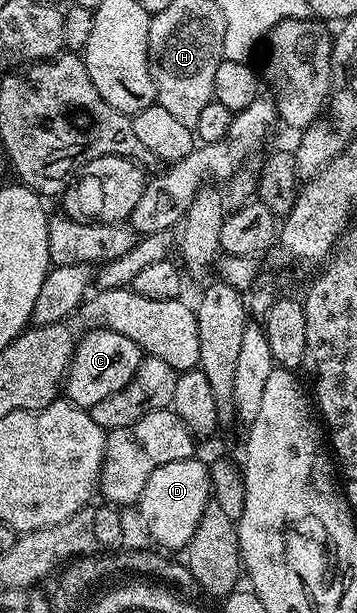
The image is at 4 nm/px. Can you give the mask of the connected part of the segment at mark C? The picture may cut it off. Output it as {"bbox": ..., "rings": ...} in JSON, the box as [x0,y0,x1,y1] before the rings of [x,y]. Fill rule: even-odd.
{"bbox":[62,328,141,411],"rings":[[[103,328],[89,329],[77,341],[76,353],[72,356],[72,365],[68,367],[68,376],[62,387],[67,401],[82,407],[83,410],[91,411],[92,406],[98,404],[98,400],[106,400],[106,396],[130,384],[134,372],[138,372],[141,357],[140,346],[134,344],[130,336],[122,336],[118,332]]]}

